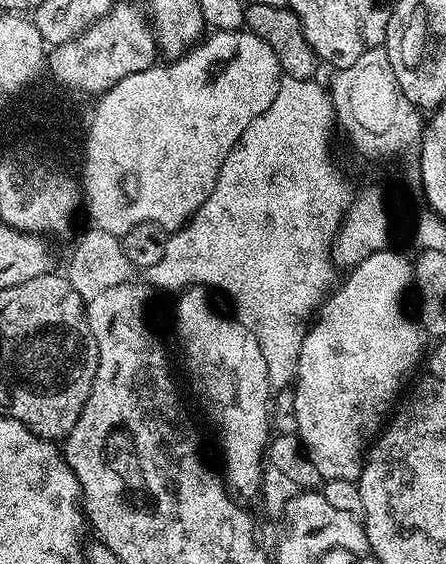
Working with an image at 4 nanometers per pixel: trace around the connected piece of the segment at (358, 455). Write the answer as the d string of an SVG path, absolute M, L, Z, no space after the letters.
M393 250L371 253L371 257L367 257L346 274L349 276L346 277L345 284L341 288L338 286L316 312L301 346L295 380L295 418L298 421L296 434L301 436L301 443L305 446L309 459L325 481L334 479L351 482L361 478L363 452L394 410L398 402L397 394L400 393L409 370L413 366L416 368L423 359L423 332L414 320L412 323L405 316L405 311L401 308L405 290L414 286L413 263Z

